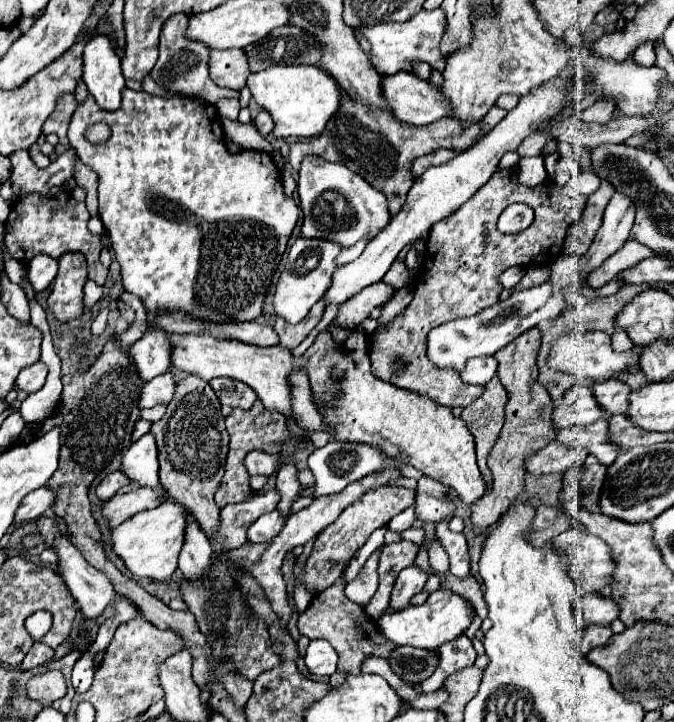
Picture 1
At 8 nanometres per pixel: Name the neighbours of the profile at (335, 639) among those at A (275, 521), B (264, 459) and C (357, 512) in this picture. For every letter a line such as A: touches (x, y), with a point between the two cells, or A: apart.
A: apart
B: apart
C: touches (327, 587)

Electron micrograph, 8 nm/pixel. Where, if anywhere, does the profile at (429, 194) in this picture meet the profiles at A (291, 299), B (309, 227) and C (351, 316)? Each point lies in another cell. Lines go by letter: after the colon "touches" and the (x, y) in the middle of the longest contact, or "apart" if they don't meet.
A: touches (331, 282)
B: touches (382, 228)
C: touches (360, 290)

